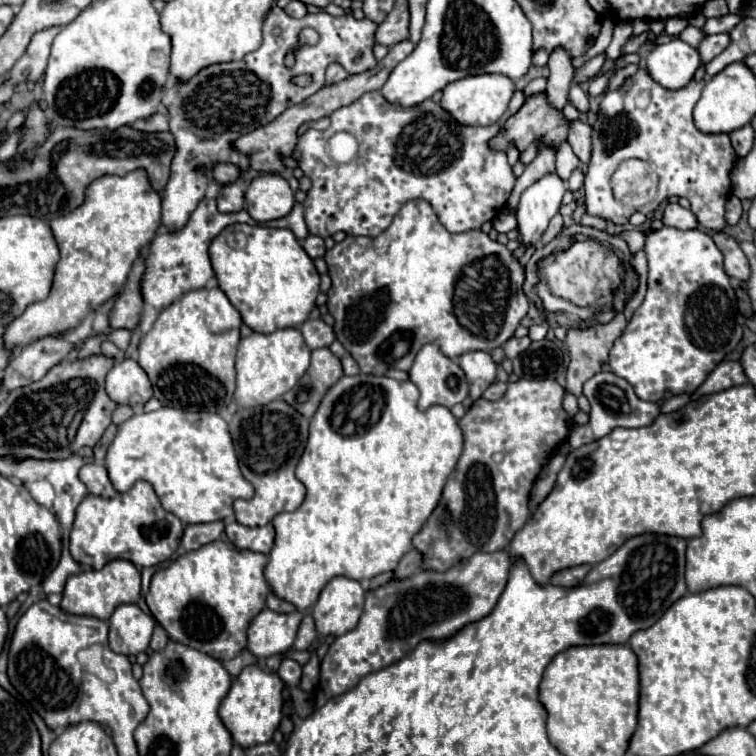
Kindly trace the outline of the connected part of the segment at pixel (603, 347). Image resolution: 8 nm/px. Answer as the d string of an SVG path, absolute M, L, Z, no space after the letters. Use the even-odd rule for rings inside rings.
M617 313L615 319L607 325L595 325L587 331L571 329L567 331L565 345L569 349L569 367L567 367L567 391L575 397L581 395L583 383L601 371L601 365L609 359L609 349L615 339L619 339L625 331L625 317Z

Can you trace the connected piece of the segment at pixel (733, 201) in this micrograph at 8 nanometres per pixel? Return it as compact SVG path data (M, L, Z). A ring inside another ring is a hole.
M731 195L729 199L727 199L727 205L725 205L725 219L727 219L727 225L737 225L737 221L741 219L741 201L735 197L735 195Z

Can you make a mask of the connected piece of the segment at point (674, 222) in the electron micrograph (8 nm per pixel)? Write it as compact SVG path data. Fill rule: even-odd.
M669 203L663 213L663 223L667 227L677 227L677 229L697 229L697 217L693 215L691 209L681 207L679 203Z

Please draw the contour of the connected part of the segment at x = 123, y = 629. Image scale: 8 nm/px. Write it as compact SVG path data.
M119 605L109 619L109 647L121 655L137 655L149 649L155 619L137 605Z

